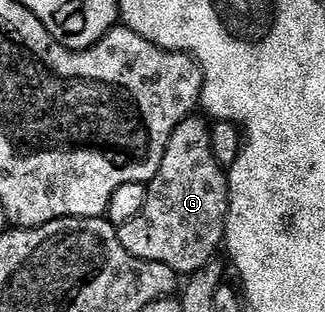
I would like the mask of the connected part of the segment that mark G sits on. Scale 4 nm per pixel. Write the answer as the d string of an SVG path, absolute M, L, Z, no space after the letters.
M191 115L183 119L176 131L172 131L164 159L160 159L160 171L156 171L154 178L146 185L146 190L148 203L144 203L144 211L140 211L136 219L117 226L118 238L120 243L124 243L124 251L136 255L136 259L164 263L164 267L172 267L179 275L200 271L215 260L217 253L214 252L220 249L226 235L230 178L224 166L212 155L210 125L207 122L202 122L198 115Z

